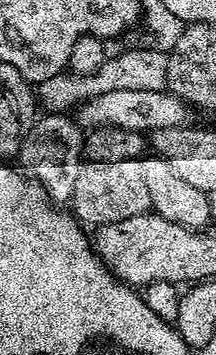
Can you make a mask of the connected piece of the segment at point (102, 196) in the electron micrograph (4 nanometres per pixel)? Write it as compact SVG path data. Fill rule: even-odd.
M140 159L115 160L112 163L86 161L79 167L77 184L73 184L69 202L71 206L75 205L74 217L87 228L98 228L117 220L129 220L129 216L148 213L151 201Z

